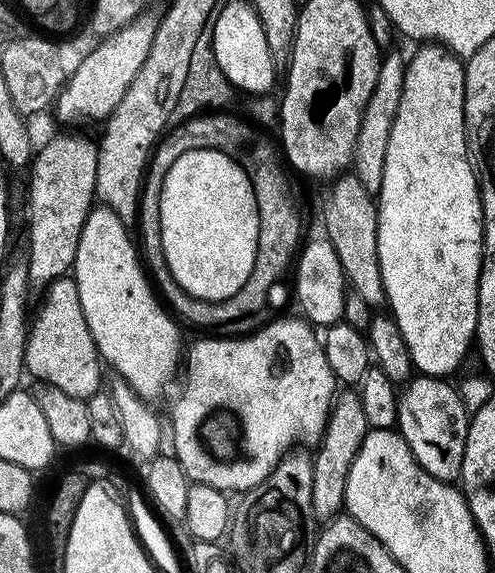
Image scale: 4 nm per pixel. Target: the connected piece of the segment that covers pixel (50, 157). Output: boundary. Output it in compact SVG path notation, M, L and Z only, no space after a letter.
M66 130L63 136L54 136L46 145L39 147L29 165L30 172L30 282L35 289L45 289L56 278L67 275L75 267L74 259L84 230L84 222L96 204L98 191L99 145L90 136L81 136L81 131Z

